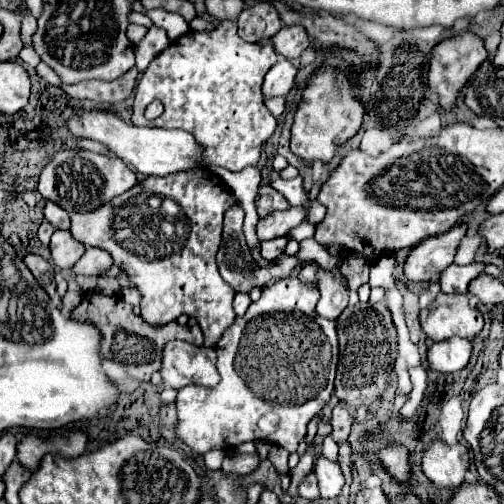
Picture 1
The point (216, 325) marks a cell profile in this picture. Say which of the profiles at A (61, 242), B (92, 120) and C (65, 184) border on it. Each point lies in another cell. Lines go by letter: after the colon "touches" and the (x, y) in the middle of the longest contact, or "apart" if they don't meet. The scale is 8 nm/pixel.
A: touches (77, 240)
B: touches (175, 173)
C: touches (107, 202)

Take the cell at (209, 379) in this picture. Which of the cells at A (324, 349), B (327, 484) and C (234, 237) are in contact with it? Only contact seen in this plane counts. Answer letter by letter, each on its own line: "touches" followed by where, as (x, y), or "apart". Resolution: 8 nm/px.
A: touches (204, 385)
B: apart
C: apart

